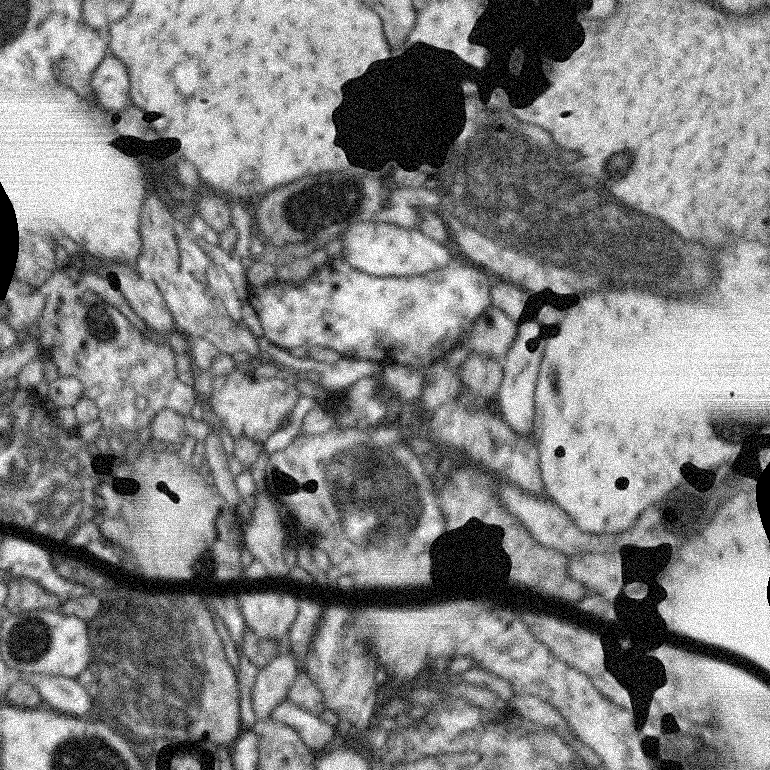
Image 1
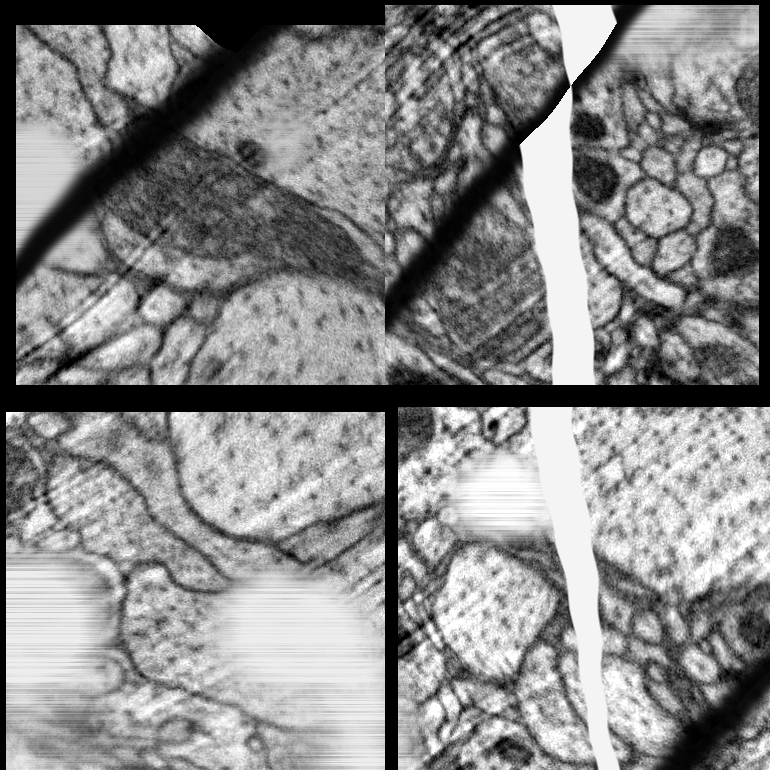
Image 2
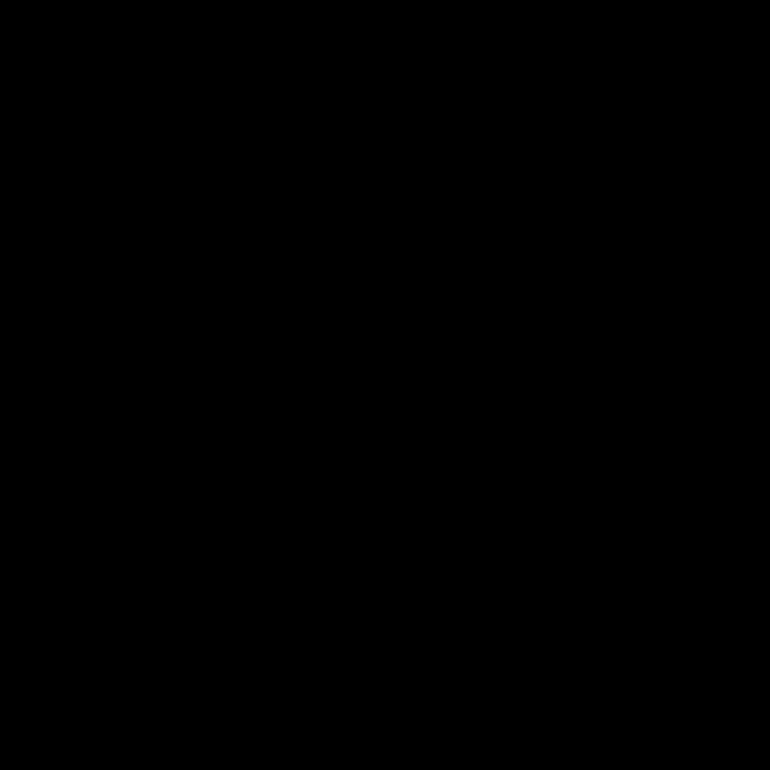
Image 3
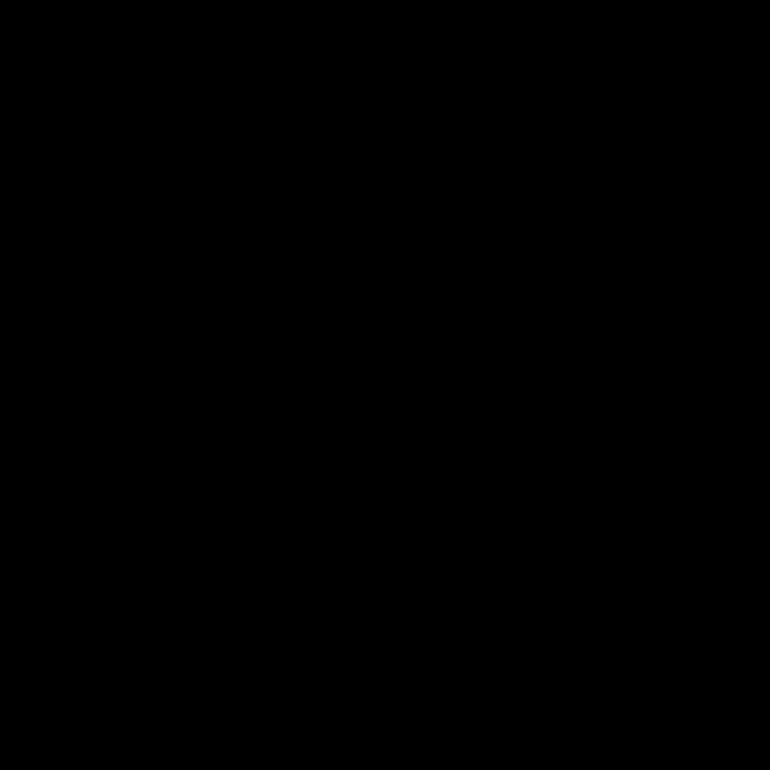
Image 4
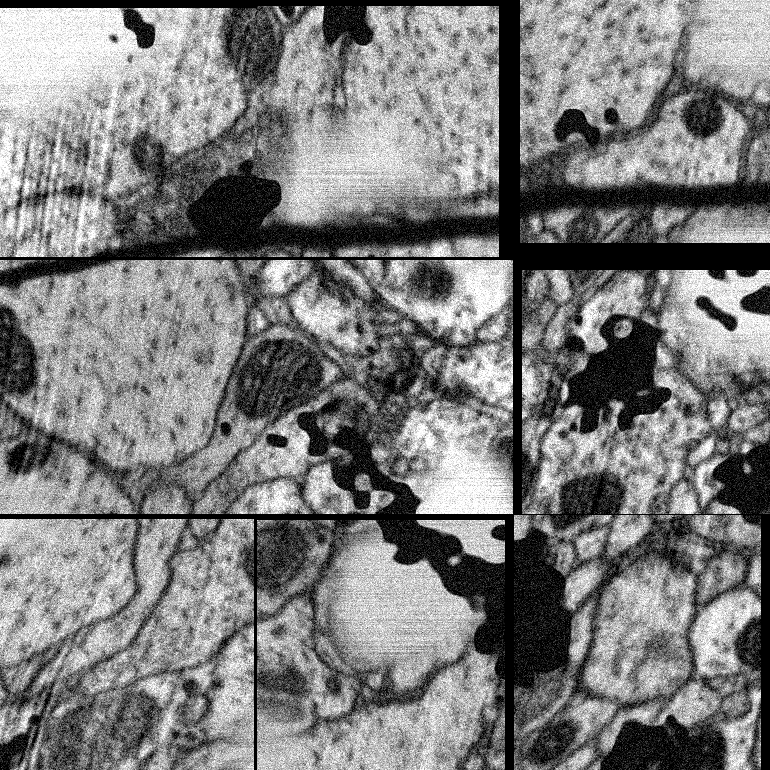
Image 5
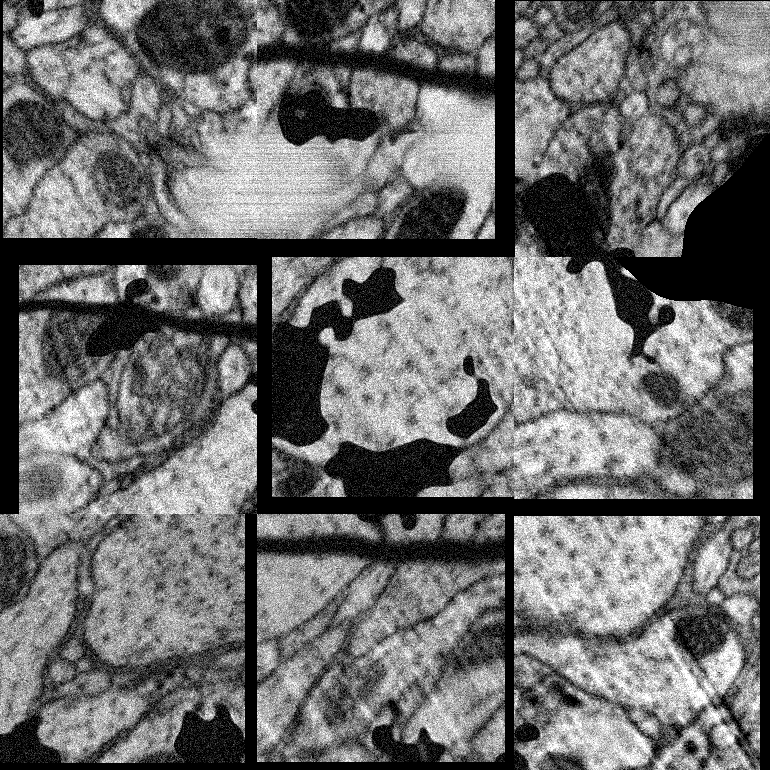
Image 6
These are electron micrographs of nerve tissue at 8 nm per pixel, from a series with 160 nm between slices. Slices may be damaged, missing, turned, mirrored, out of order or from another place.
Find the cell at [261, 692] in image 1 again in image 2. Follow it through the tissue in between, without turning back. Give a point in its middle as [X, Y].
[673, 249]

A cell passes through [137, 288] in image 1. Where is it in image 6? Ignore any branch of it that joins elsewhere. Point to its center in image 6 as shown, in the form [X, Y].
[593, 71]

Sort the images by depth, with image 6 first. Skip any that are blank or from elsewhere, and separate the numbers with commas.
6, 5, 2, 1

